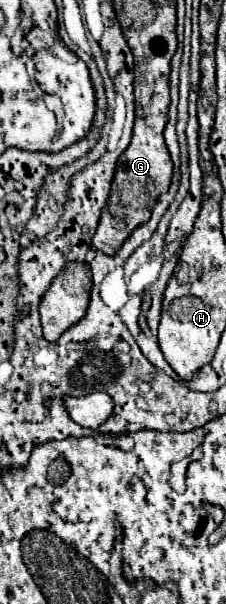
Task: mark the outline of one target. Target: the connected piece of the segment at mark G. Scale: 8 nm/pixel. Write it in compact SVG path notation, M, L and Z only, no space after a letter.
M148 79L148 119L144 119L144 83L134 83L134 103L136 103L134 135L128 149L118 157L116 163L116 173L112 179L112 189L106 205L108 215L100 215L98 229L90 241L92 249L102 251L106 255L114 255L120 249L120 243L124 243L124 239L140 223L148 221L148 215L156 199L168 189L172 177L172 161L162 135L170 105L168 79Z

